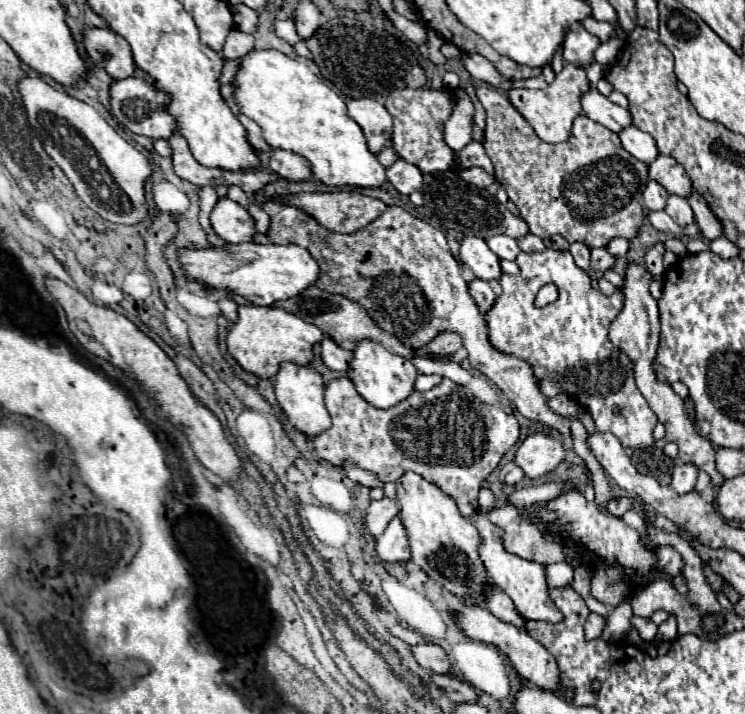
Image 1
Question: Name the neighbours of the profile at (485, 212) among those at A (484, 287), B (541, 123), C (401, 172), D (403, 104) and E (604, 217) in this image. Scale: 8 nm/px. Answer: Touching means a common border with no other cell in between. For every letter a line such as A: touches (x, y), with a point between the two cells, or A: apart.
A: apart
B: apart
C: touches (422, 182)
D: touches (440, 172)
E: touches (525, 222)

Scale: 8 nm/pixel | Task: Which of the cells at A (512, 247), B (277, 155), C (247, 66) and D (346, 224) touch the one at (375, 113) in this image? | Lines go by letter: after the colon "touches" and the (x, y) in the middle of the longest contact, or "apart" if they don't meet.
A: apart
B: apart
C: touches (360, 129)
D: apart

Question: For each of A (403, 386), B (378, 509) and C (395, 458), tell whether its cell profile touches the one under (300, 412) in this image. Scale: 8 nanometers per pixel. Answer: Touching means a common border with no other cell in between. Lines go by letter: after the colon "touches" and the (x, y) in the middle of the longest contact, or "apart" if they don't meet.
A: apart
B: apart
C: touches (328, 413)

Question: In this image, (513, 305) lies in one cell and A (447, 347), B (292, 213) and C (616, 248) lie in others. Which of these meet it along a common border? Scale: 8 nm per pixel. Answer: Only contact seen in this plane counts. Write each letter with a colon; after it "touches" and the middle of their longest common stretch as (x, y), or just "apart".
A: apart
B: touches (514, 355)
C: apart

